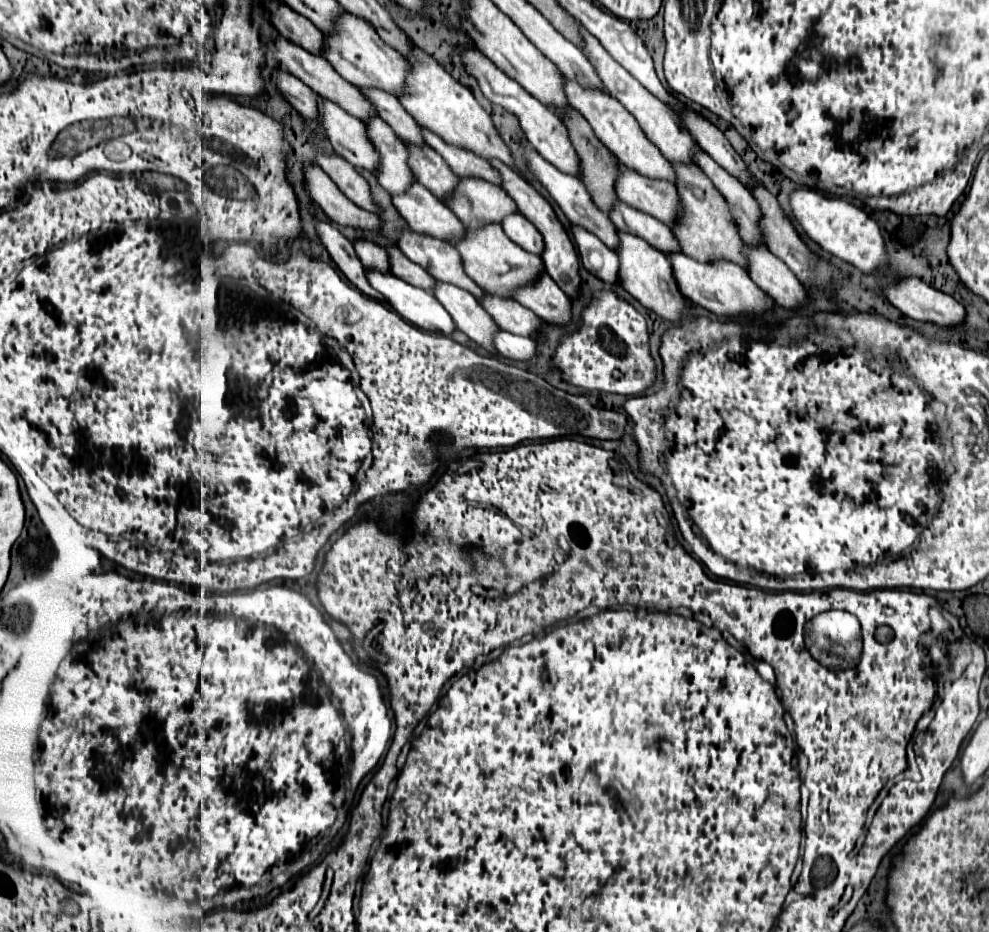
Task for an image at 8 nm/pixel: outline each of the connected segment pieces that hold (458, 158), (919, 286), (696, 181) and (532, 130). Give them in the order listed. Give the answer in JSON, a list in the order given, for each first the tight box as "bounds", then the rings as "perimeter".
[{"bounds":[422,129,500,185],"perimeter":[[[422,129],[422,135],[424,135],[426,143],[446,159],[446,163],[452,167],[452,171],[456,175],[484,177],[484,181],[492,181],[494,185],[500,185],[500,175],[496,173],[496,169],[492,169],[492,165],[488,165],[486,159],[480,159],[466,149],[458,149],[454,145],[448,145],[446,141],[442,141],[436,133],[432,133],[428,129]]]},{"bounds":[886,279,966,327],"perimeter":[[[906,279],[888,285],[886,297],[904,315],[922,323],[954,327],[966,319],[966,309],[956,299],[934,287],[928,287],[920,279]]]},{"bounds":[674,163,746,269],"perimeter":[[[674,163],[674,169],[678,177],[676,189],[680,193],[682,203],[686,205],[686,213],[674,229],[682,251],[696,261],[732,261],[746,269],[746,243],[740,237],[732,221],[728,203],[724,201],[724,197],[720,197],[720,191],[712,185],[712,181],[708,181],[708,177],[704,177],[702,169],[698,169],[696,165]]]},{"bounds":[462,51,580,175],"perimeter":[[[464,51],[464,59],[462,59],[468,75],[472,75],[478,83],[482,93],[496,105],[504,107],[506,111],[514,113],[520,119],[522,131],[528,139],[528,143],[548,161],[552,163],[556,169],[560,169],[562,173],[568,175],[576,175],[576,165],[580,161],[576,161],[576,151],[572,149],[572,143],[568,141],[568,129],[564,129],[564,123],[560,121],[560,117],[556,113],[552,113],[546,105],[542,105],[538,99],[534,99],[526,89],[522,89],[516,81],[512,81],[506,73],[502,73],[488,57],[484,57],[484,53],[478,51]]]}]

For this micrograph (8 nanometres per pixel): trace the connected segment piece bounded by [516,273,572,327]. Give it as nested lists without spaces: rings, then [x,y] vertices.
[[[542,273],[536,285],[526,285],[516,291],[516,301],[548,323],[564,327],[572,321],[572,303],[550,275]]]

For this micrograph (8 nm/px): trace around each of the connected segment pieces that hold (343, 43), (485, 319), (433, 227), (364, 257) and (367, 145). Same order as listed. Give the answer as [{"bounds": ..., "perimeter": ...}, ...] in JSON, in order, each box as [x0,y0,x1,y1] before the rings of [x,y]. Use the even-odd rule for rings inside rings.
[{"bounds":[324,13,408,97],"perimeter":[[[346,13],[338,19],[336,29],[332,35],[326,35],[326,49],[324,59],[330,61],[330,65],[350,83],[354,83],[360,89],[382,89],[386,93],[392,93],[400,97],[404,93],[404,81],[408,79],[408,61],[388,47],[372,25],[368,25],[364,19],[358,19],[356,15]]]},{"bounds":[434,281,500,355],"perimeter":[[[438,281],[434,297],[452,315],[456,327],[462,333],[466,333],[472,341],[476,341],[488,353],[498,355],[496,349],[492,349],[492,333],[498,333],[500,327],[496,325],[496,321],[492,321],[492,317],[488,317],[488,313],[484,313],[482,305],[468,291],[456,285]]]},{"bounds":[392,183,464,241],"perimeter":[[[414,183],[404,195],[394,195],[392,201],[416,233],[428,233],[430,237],[448,241],[452,233],[460,233],[464,227],[440,199],[418,183]]]},{"bounds":[354,241,388,273],"perimeter":[[[356,241],[354,249],[360,261],[366,265],[366,269],[388,273],[388,253],[384,253],[382,247],[378,247],[372,241]]]},{"bounds":[322,99,380,173],"perimeter":[[[324,99],[322,101],[322,127],[326,129],[326,135],[340,157],[344,157],[354,167],[362,167],[370,173],[378,171],[380,153],[368,139],[366,125],[360,119],[344,113],[344,109]]]}]

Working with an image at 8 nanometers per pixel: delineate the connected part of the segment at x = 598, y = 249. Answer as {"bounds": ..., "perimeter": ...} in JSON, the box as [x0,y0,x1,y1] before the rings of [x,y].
{"bounds":[572,225,620,285],"perimeter":[[[574,225],[572,227],[578,251],[580,251],[580,259],[582,265],[596,275],[598,279],[602,279],[608,285],[620,285],[620,259],[616,257],[616,253],[612,249],[608,249],[598,237],[594,237],[592,233],[588,233],[586,229]]]}

